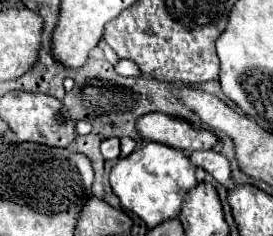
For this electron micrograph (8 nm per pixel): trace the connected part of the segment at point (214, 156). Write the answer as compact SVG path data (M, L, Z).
M207 149L207 151L191 151L189 153L189 159L195 167L203 167L217 183L225 183L229 181L231 177L231 169L229 169L229 161L213 151L213 149Z

